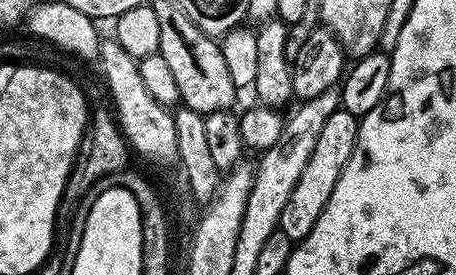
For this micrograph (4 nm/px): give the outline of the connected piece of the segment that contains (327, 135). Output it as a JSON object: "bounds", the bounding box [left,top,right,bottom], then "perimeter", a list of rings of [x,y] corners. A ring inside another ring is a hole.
{"bounds":[278,107,360,243],"perimeter":[[[342,107],[334,111],[330,119],[326,119],[326,123],[323,124],[309,162],[306,163],[298,183],[294,185],[289,199],[286,200],[286,207],[282,209],[278,227],[286,235],[290,235],[293,243],[306,239],[306,235],[314,231],[314,223],[318,223],[318,215],[322,215],[326,203],[330,203],[330,195],[334,195],[334,183],[338,183],[356,146],[359,126],[360,122],[356,116]]]}

